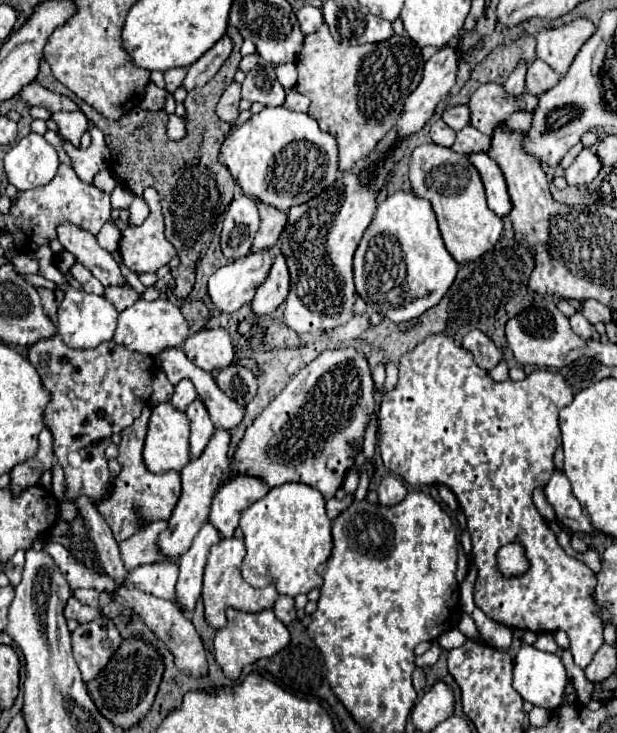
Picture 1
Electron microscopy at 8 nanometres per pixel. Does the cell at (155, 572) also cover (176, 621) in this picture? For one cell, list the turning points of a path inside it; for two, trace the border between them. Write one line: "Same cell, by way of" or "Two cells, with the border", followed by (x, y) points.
Two cells, with the border (123, 585), (139, 589), (144, 591), (144, 593), (149, 593), (162, 599), (168, 599), (169, 602), (176, 602)

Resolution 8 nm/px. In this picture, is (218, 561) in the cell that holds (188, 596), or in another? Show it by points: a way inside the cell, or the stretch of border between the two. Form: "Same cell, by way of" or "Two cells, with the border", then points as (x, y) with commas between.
Two cells, with the border (201, 597), (204, 569), (206, 568), (206, 563), (211, 548), (214, 545), (216, 545), (216, 543), (219, 543), (221, 541), (221, 538)

